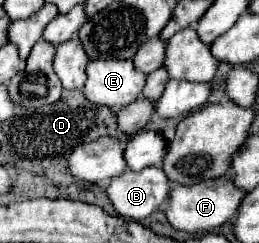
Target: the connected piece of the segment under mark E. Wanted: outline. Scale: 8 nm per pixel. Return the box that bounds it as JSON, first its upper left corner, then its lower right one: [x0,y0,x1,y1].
[84,61,144,113]

